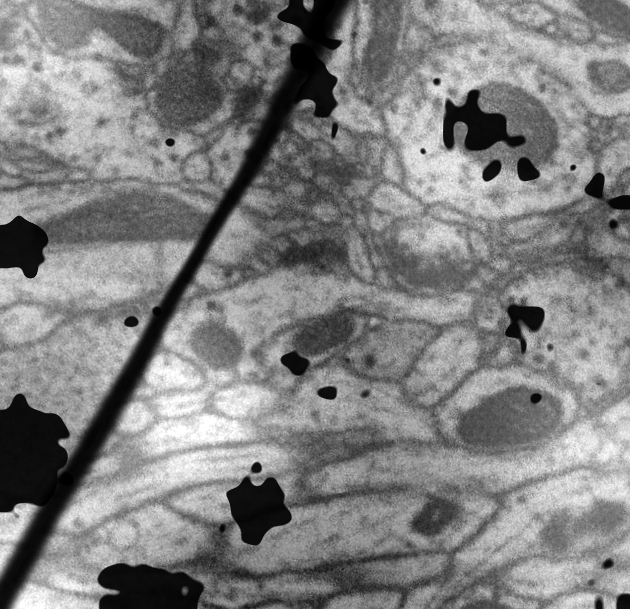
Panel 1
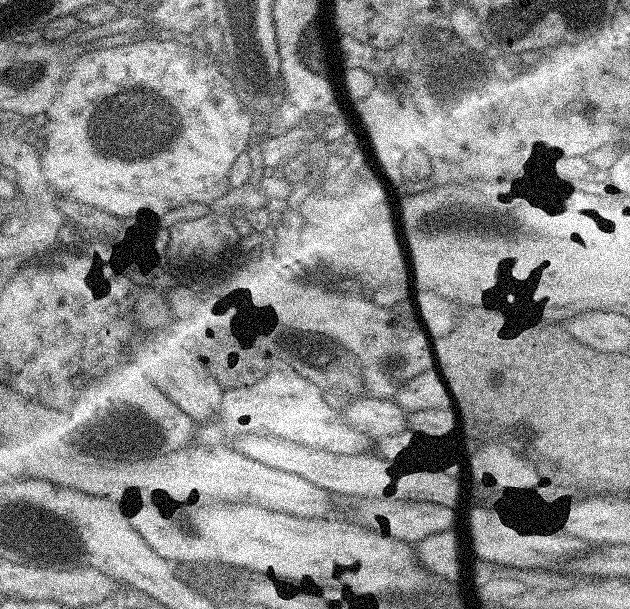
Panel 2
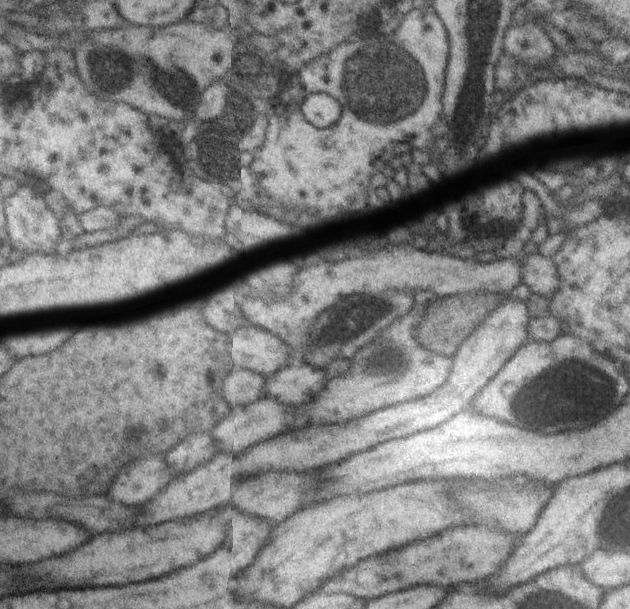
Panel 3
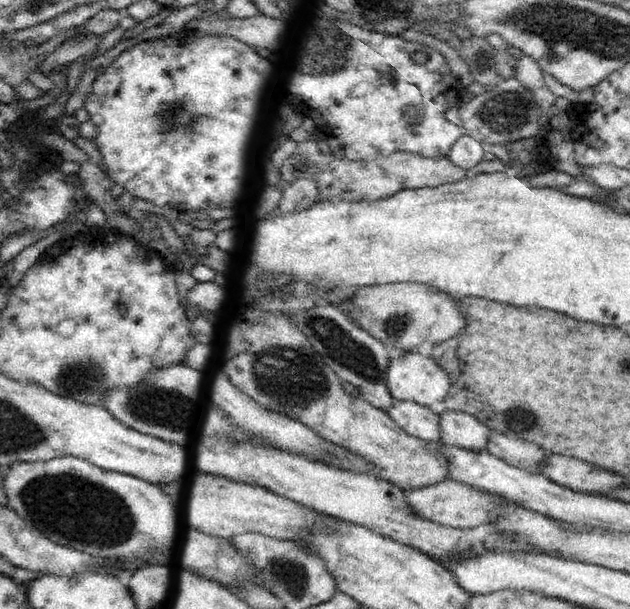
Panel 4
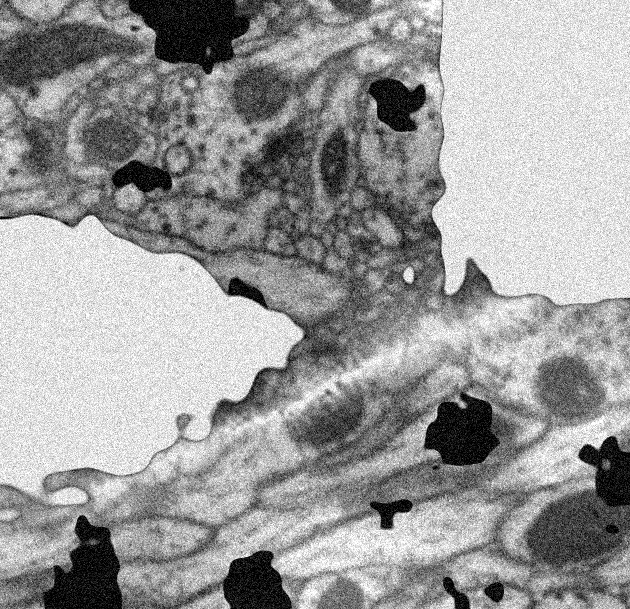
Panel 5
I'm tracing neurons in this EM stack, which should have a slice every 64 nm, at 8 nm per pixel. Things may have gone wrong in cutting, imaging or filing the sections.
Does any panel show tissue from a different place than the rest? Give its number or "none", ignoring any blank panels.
none

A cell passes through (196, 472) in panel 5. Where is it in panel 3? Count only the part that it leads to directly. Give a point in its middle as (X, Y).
(300, 383)

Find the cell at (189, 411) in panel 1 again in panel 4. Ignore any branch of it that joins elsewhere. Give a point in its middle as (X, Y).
(456, 430)

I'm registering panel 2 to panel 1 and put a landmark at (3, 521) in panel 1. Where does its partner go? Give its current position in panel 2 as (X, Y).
(626, 517)

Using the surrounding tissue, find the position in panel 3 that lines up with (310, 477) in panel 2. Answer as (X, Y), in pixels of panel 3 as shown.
(371, 445)

